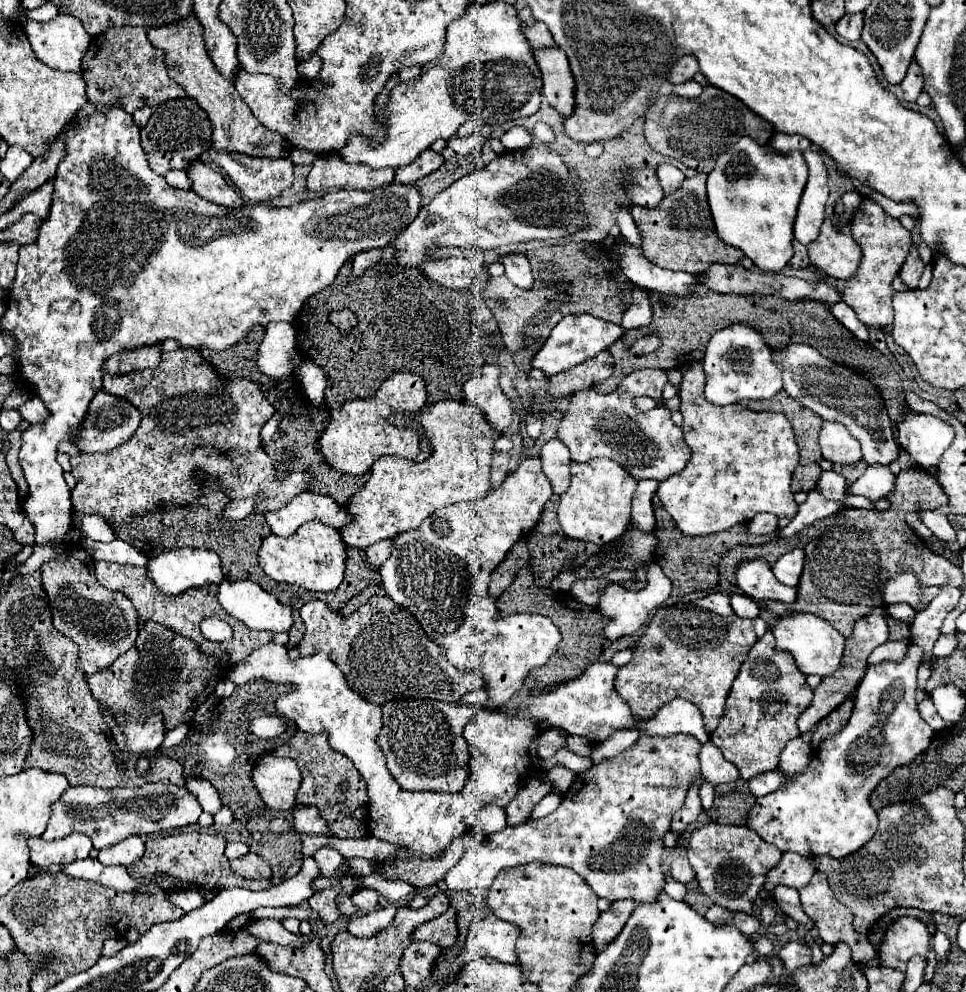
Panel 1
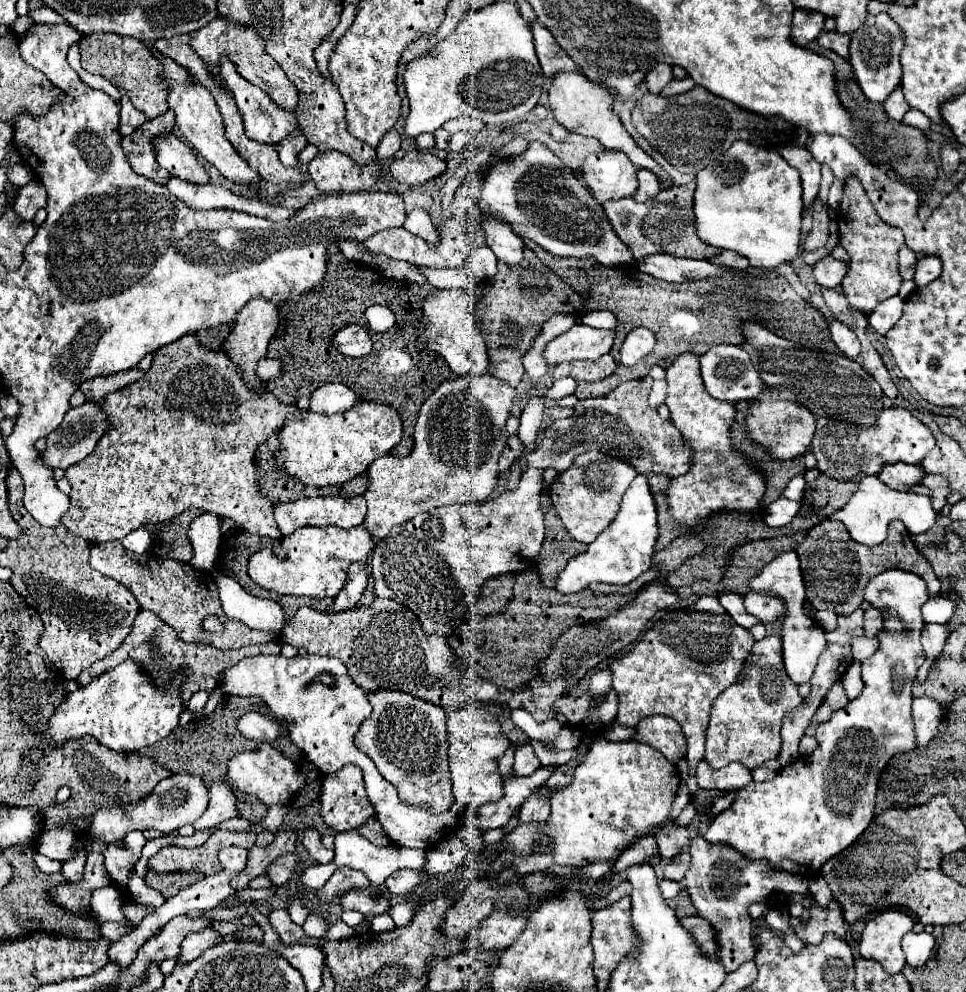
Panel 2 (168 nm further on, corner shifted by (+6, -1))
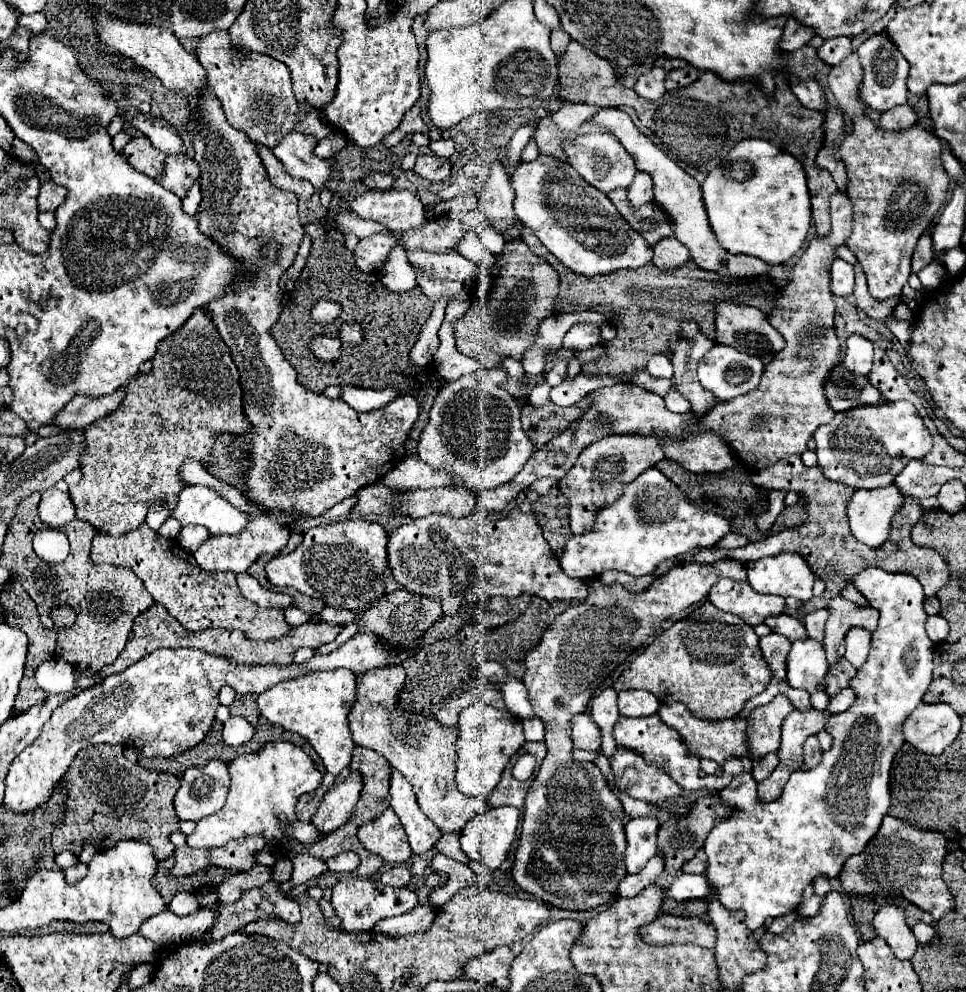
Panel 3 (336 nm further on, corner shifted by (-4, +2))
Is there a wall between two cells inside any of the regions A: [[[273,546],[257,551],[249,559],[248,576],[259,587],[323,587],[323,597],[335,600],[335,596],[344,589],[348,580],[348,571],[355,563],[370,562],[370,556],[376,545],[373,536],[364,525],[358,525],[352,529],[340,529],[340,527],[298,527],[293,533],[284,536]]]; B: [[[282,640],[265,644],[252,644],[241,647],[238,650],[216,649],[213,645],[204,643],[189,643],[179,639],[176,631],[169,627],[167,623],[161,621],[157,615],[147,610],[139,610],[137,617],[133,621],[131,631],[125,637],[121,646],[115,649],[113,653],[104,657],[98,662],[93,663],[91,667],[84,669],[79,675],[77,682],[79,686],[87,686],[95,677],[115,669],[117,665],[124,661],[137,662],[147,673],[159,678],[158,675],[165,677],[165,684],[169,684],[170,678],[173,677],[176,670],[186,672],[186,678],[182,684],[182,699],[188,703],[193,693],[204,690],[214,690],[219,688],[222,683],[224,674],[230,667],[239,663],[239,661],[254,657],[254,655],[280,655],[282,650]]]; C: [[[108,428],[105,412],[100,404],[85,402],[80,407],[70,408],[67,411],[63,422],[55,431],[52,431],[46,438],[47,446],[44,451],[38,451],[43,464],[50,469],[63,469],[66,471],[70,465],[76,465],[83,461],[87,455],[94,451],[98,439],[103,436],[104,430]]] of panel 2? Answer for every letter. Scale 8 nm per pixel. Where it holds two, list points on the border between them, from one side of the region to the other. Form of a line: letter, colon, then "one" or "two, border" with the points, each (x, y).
A: one
B: one
C: one

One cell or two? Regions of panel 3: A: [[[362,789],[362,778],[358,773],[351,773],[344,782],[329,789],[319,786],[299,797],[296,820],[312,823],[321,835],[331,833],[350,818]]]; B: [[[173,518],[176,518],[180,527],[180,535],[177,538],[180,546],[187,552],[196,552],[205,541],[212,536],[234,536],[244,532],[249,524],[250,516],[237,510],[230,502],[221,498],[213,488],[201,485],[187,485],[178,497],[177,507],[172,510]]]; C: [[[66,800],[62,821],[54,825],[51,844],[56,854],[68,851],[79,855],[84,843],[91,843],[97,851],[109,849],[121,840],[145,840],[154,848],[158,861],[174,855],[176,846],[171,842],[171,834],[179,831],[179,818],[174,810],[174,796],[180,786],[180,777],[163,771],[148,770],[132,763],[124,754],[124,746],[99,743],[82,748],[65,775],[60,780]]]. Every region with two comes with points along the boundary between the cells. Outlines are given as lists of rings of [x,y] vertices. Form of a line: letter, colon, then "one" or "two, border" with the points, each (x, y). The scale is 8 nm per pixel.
A: two, border (328, 789), (310, 819), (311, 822)
B: two, border (180, 529), (185, 525), (199, 524), (203, 525), (212, 534)
C: one

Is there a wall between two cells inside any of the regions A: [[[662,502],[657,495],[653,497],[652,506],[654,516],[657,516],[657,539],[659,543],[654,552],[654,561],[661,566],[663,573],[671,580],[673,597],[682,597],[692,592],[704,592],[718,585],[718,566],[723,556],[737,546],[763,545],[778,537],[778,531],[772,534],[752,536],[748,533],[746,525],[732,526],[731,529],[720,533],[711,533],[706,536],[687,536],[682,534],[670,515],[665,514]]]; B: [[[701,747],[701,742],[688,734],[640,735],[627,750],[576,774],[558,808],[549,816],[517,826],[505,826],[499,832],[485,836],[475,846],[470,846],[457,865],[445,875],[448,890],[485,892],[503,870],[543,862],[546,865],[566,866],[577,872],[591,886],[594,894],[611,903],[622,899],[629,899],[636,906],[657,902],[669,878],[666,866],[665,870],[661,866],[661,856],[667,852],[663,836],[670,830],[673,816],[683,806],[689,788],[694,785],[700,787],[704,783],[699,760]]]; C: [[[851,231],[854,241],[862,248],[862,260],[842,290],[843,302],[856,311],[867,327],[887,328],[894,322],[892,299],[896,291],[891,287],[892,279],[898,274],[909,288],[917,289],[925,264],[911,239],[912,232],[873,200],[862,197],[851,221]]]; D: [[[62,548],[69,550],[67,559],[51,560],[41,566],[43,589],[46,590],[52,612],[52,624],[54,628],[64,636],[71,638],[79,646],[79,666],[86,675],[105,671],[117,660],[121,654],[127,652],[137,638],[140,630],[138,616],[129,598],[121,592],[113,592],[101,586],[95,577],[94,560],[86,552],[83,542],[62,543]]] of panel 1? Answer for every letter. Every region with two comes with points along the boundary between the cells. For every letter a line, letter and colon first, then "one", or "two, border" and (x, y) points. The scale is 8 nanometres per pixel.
A: one
B: one
C: two, border (914, 246), (907, 252), (898, 273)
D: one

